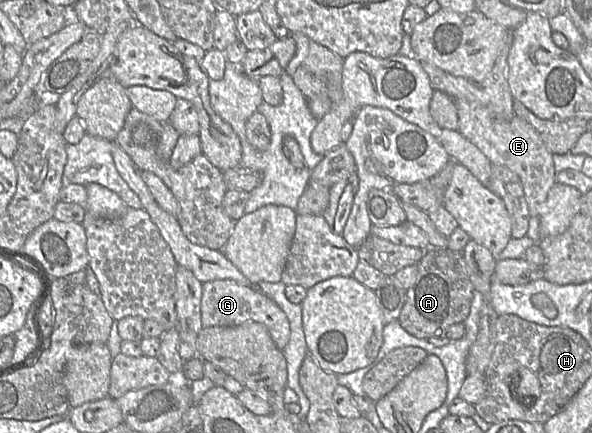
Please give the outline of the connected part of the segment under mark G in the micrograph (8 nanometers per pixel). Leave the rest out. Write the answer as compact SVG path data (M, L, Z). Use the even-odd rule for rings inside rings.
M218 279L203 283L201 323L203 327L238 326L253 320L264 324L276 346L282 350L290 338L290 323L284 311L255 286L245 286L232 279Z

